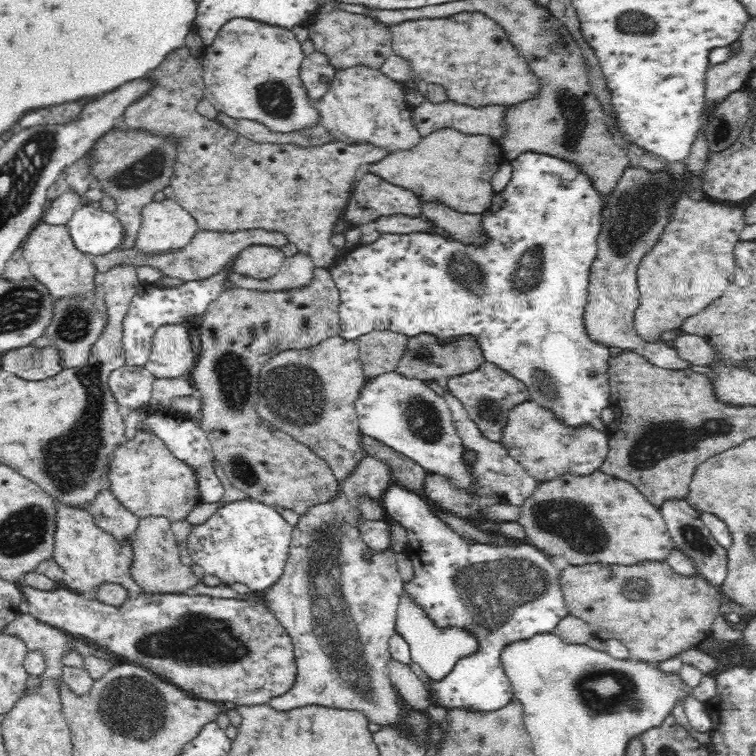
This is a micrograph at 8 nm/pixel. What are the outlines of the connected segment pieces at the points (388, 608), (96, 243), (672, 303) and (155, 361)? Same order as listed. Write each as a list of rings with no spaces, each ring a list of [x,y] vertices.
[[[365,456],[352,478],[340,481],[342,496],[330,504],[314,506],[306,515],[299,518],[292,534],[290,556],[280,581],[262,594],[260,599],[282,623],[292,637],[298,682],[290,692],[269,700],[266,708],[274,712],[290,712],[296,708],[325,706],[342,710],[360,710],[368,715],[369,722],[384,723],[395,721],[400,712],[396,708],[395,696],[398,693],[388,680],[385,666],[391,657],[389,640],[395,628],[397,608],[400,605],[403,579],[398,573],[396,550],[389,547],[377,551],[372,562],[366,562],[362,552],[368,547],[357,534],[355,516],[359,514],[355,496],[370,493],[378,497],[395,478],[390,468],[383,462]]]
[[[89,203],[79,205],[66,226],[76,247],[93,256],[124,249],[128,238],[128,231],[116,212],[94,208]]]
[[[689,195],[678,202],[674,220],[662,234],[662,242],[652,248],[638,268],[640,305],[634,328],[640,338],[657,342],[662,332],[679,328],[682,320],[722,296],[734,281],[733,248],[744,226],[741,207]]]
[[[168,322],[156,328],[145,368],[158,378],[186,377],[192,372],[196,359],[196,352],[192,352],[189,326]]]

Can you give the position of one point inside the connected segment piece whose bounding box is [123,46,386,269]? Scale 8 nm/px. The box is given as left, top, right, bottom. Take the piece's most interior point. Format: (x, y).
(229, 183)

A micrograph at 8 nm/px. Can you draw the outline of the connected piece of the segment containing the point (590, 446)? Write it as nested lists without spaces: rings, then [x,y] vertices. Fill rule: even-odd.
[[[531,400],[512,407],[507,420],[500,429],[498,444],[513,459],[526,469],[526,472],[539,483],[567,474],[589,475],[599,470],[608,454],[608,436],[604,430],[584,428],[573,432],[563,428],[549,414]]]

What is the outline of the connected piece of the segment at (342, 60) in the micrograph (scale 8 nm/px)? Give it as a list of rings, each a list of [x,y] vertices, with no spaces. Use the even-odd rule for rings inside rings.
[[[336,7],[317,14],[309,20],[308,27],[309,36],[316,43],[315,50],[326,53],[336,70],[357,64],[380,67],[386,62],[386,58],[394,54],[392,26],[376,17],[347,12]]]

